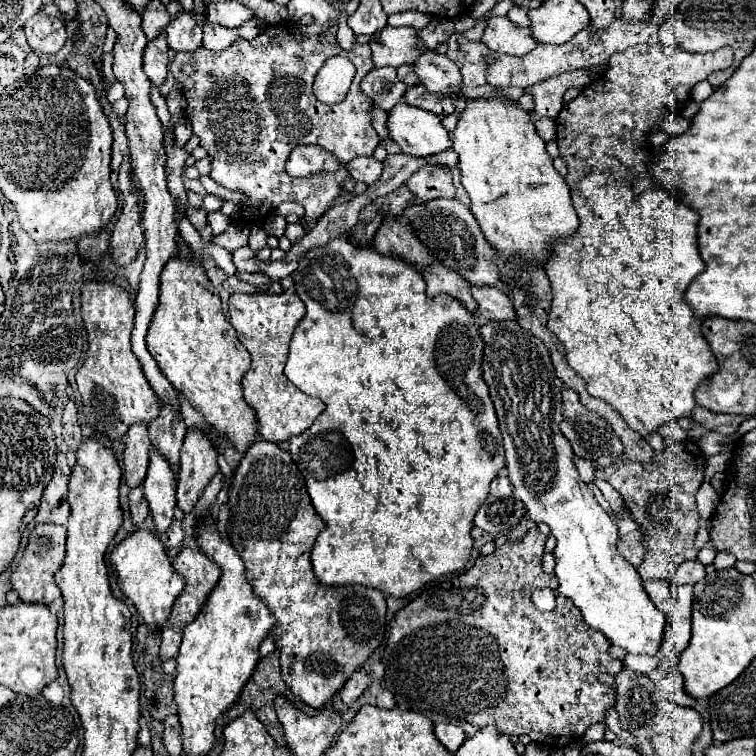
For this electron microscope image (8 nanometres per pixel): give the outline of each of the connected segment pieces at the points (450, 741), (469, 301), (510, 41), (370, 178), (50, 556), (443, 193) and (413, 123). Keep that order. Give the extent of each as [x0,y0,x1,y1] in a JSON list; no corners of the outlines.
[[434,722,466,754],[422,264,478,314],[482,16,536,56],[345,156,382,184],[10,524,66,604],[406,164,454,202],[386,102,452,156]]

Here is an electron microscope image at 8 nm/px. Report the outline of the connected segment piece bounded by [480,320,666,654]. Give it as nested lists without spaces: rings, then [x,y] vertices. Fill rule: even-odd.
[[[506,320],[506,322],[486,322],[484,326],[480,326],[480,336],[484,340],[484,360],[482,360],[482,376],[484,376],[484,382],[488,384],[490,388],[490,398],[494,402],[494,408],[496,408],[496,416],[498,416],[498,422],[500,422],[500,432],[504,436],[504,448],[506,448],[506,470],[508,470],[508,476],[514,484],[514,496],[518,496],[524,504],[526,504],[526,510],[530,514],[530,518],[534,522],[546,522],[552,530],[552,536],[556,538],[556,548],[554,548],[554,556],[556,556],[556,578],[560,582],[558,586],[558,594],[574,600],[576,608],[580,608],[582,612],[582,618],[586,620],[588,626],[600,630],[608,640],[610,644],[616,644],[616,646],[622,646],[626,652],[630,654],[656,654],[658,648],[660,648],[660,640],[662,640],[662,634],[664,634],[664,614],[660,610],[654,608],[652,600],[648,598],[648,594],[644,592],[644,586],[642,586],[642,580],[636,572],[636,568],[632,564],[628,564],[616,550],[616,544],[618,544],[618,528],[616,528],[616,522],[608,516],[608,512],[598,504],[598,500],[594,498],[592,490],[582,482],[578,480],[578,470],[574,466],[574,452],[568,444],[568,440],[564,438],[564,434],[560,432],[558,424],[562,422],[562,380],[556,376],[554,368],[552,368],[552,362],[550,362],[550,354],[546,350],[546,346],[542,344],[540,338],[536,338],[534,334],[526,332],[518,322],[514,320]]]

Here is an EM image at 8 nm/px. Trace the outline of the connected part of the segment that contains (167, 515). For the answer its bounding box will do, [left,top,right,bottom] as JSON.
[142,448,176,534]

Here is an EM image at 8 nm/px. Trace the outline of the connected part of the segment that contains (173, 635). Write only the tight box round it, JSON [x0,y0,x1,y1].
[160,548,220,660]

